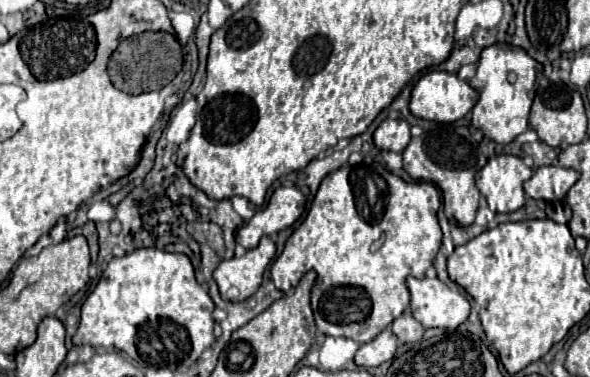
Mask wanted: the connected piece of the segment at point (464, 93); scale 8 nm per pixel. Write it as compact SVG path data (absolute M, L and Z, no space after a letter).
M433 70L427 72L419 78L419 82L415 84L413 92L411 92L411 102L409 108L415 116L421 116L425 120L435 120L435 122L455 122L459 118L463 118L477 102L479 94L465 82L459 80L457 74L451 72L441 72L441 70Z

